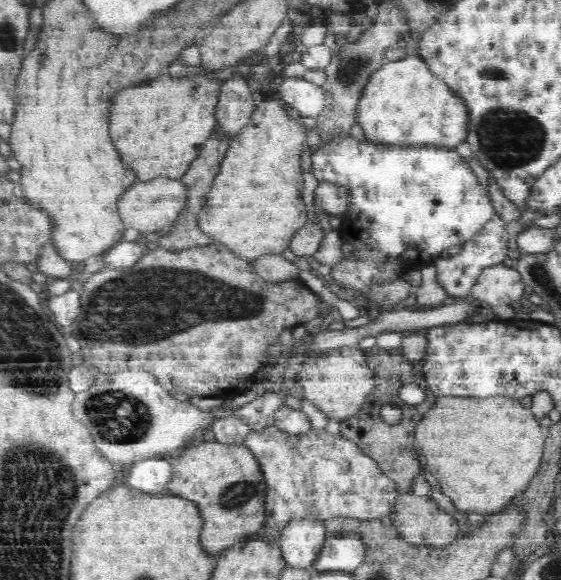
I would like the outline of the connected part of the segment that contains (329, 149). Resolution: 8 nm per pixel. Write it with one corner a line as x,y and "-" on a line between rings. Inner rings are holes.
351,137
340,139
339,141
334,141
333,143
328,143
321,145
319,149
312,154
313,159
313,174
319,183
323,181
330,181
342,186
348,186
350,189
354,189
354,206
341,214
341,227
338,229
341,236
346,239
346,242
351,242
357,251
354,256
346,259
342,259
339,265
333,267
331,274
336,282
344,285
348,285
348,288
366,288
366,284
370,284
372,278
377,278
377,280
386,280
387,277
392,277
396,274
400,278
401,273
406,268
421,268
432,267
434,261
440,256
443,251
446,250
457,250
468,239
472,239
477,232
480,232
485,228
486,224
490,223
496,218
496,213
494,209
494,204
492,199
490,199
490,192
488,188
480,185
478,178
474,175
474,172
470,168
469,163
466,158
462,157
456,149
449,148
432,148
432,146
422,145
419,147
399,147
398,145
382,146
374,145
372,143
366,142
356,142

